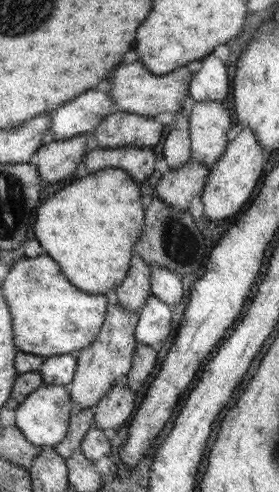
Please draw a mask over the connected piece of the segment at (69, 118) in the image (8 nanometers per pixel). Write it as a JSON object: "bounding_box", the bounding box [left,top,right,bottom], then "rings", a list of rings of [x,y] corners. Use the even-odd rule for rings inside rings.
{"bounding_box":[49,89,119,142],"rings":[[[91,89],[49,113],[52,124],[49,131],[54,140],[65,142],[77,135],[94,133],[102,118],[115,111],[119,109],[107,93]]]}

